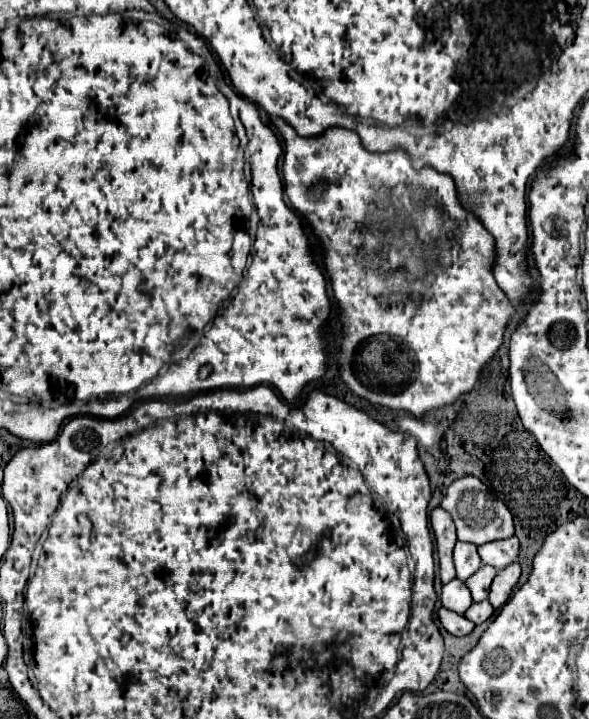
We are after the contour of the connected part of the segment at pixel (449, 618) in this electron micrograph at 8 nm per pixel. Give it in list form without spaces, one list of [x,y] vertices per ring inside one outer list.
[[[439,608],[439,610],[437,610],[437,618],[439,618],[441,626],[443,626],[449,634],[453,634],[453,636],[465,636],[465,634],[469,634],[469,632],[475,628],[475,624],[469,622],[463,614],[451,612],[451,610],[447,610],[447,608]]]

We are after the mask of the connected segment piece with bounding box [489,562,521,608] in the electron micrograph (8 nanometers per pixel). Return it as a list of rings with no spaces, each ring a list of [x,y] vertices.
[[[513,562],[495,576],[495,580],[491,584],[491,594],[489,594],[489,602],[495,608],[501,608],[507,602],[507,598],[511,596],[513,588],[519,580],[519,574],[521,574],[521,566],[519,566],[519,562]]]

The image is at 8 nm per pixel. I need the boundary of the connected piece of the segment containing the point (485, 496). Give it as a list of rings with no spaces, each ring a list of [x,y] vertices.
[[[471,474],[457,478],[449,484],[441,506],[451,514],[453,522],[457,526],[457,538],[461,542],[471,542],[475,546],[481,546],[481,544],[487,544],[487,542],[493,542],[493,540],[509,538],[515,532],[513,516],[511,516],[509,508],[499,498],[491,496],[487,486]]]

